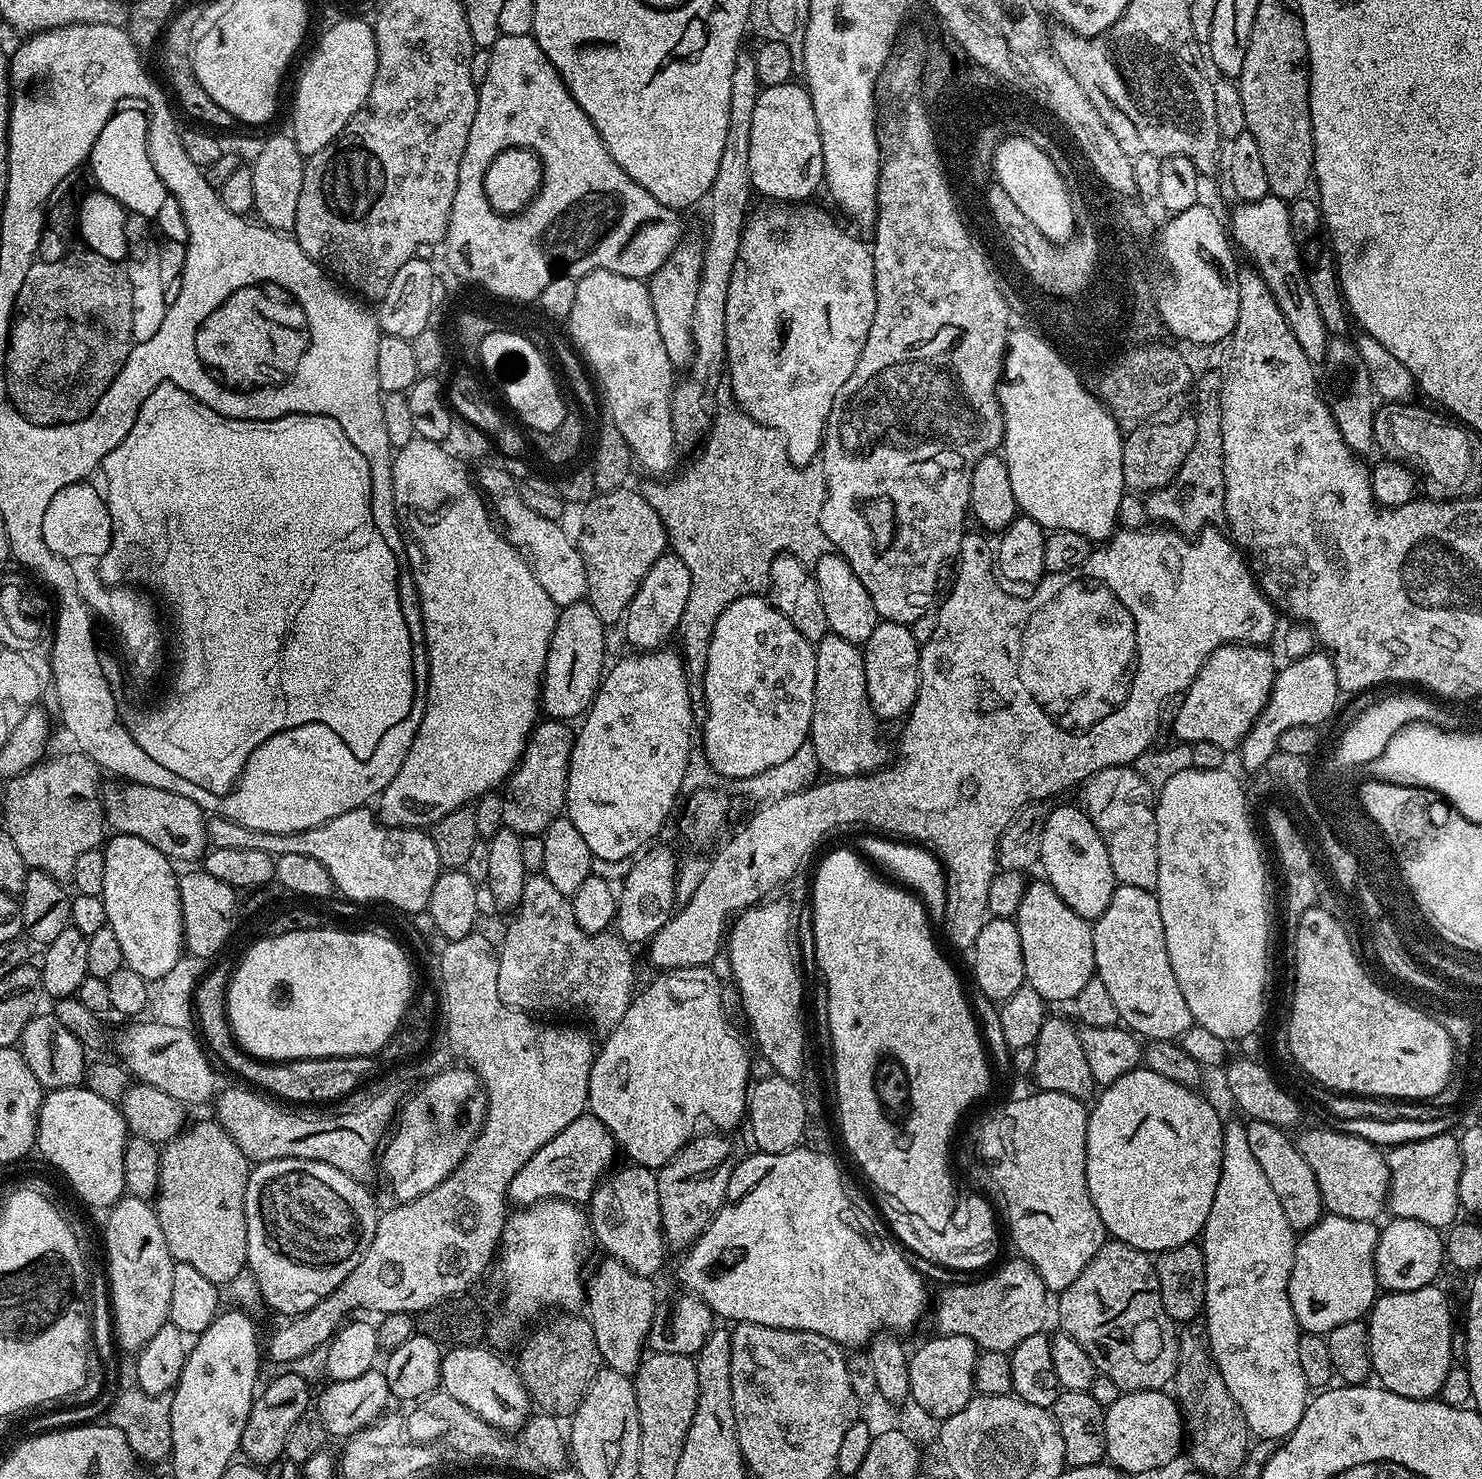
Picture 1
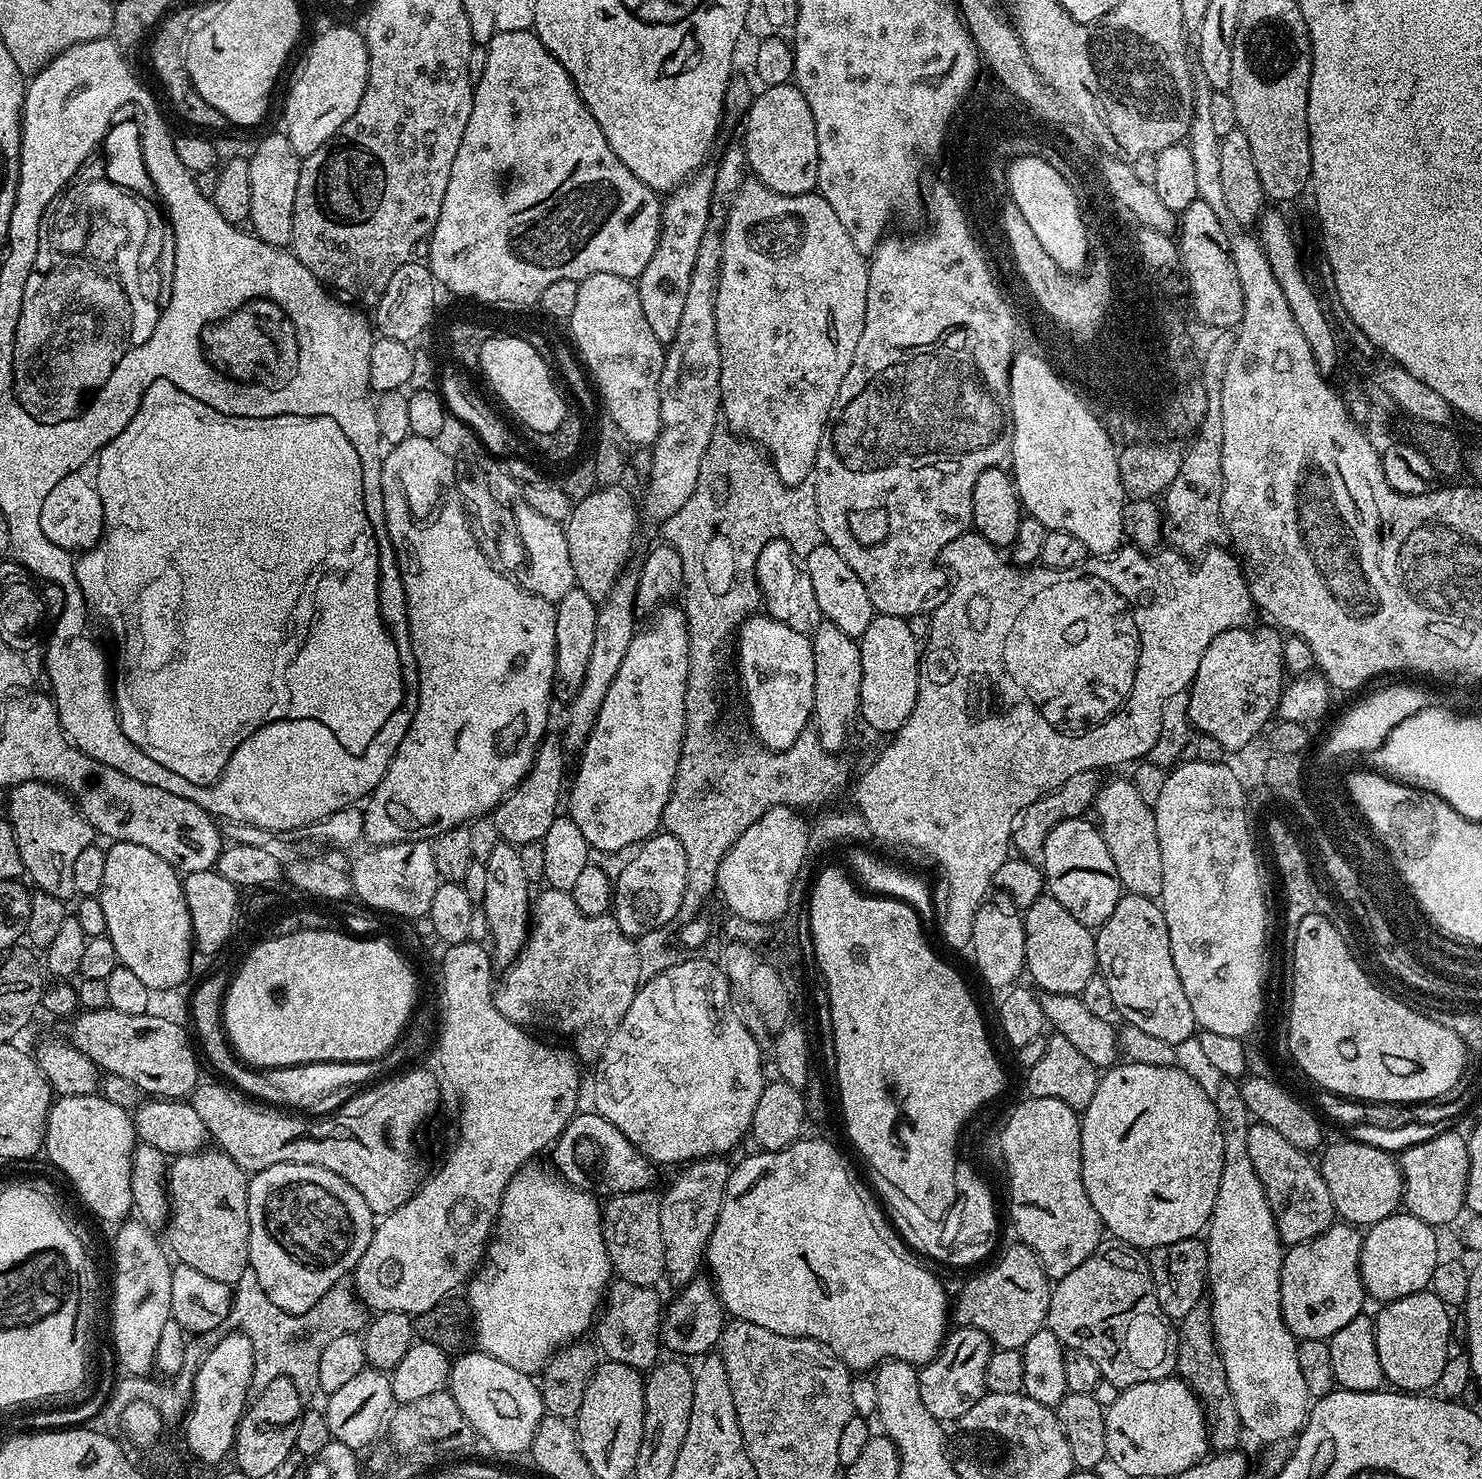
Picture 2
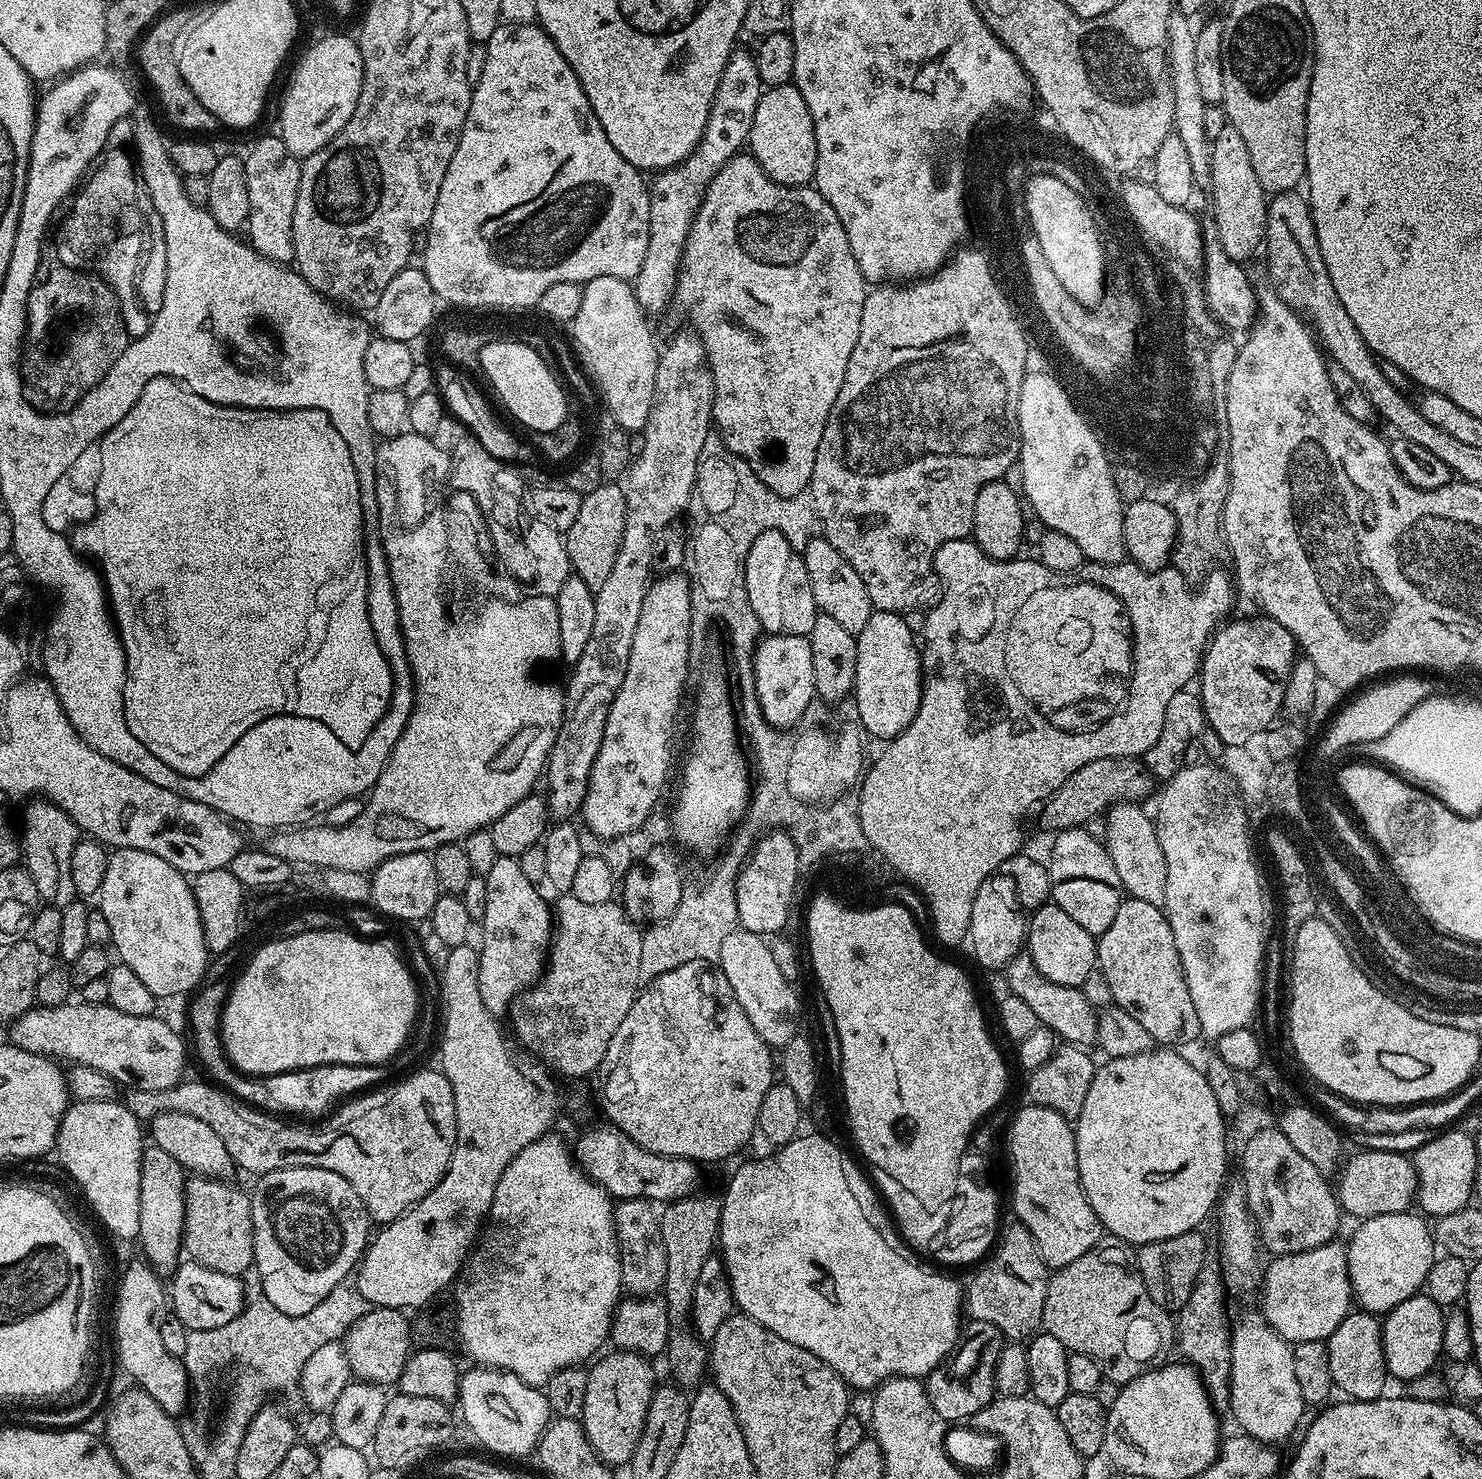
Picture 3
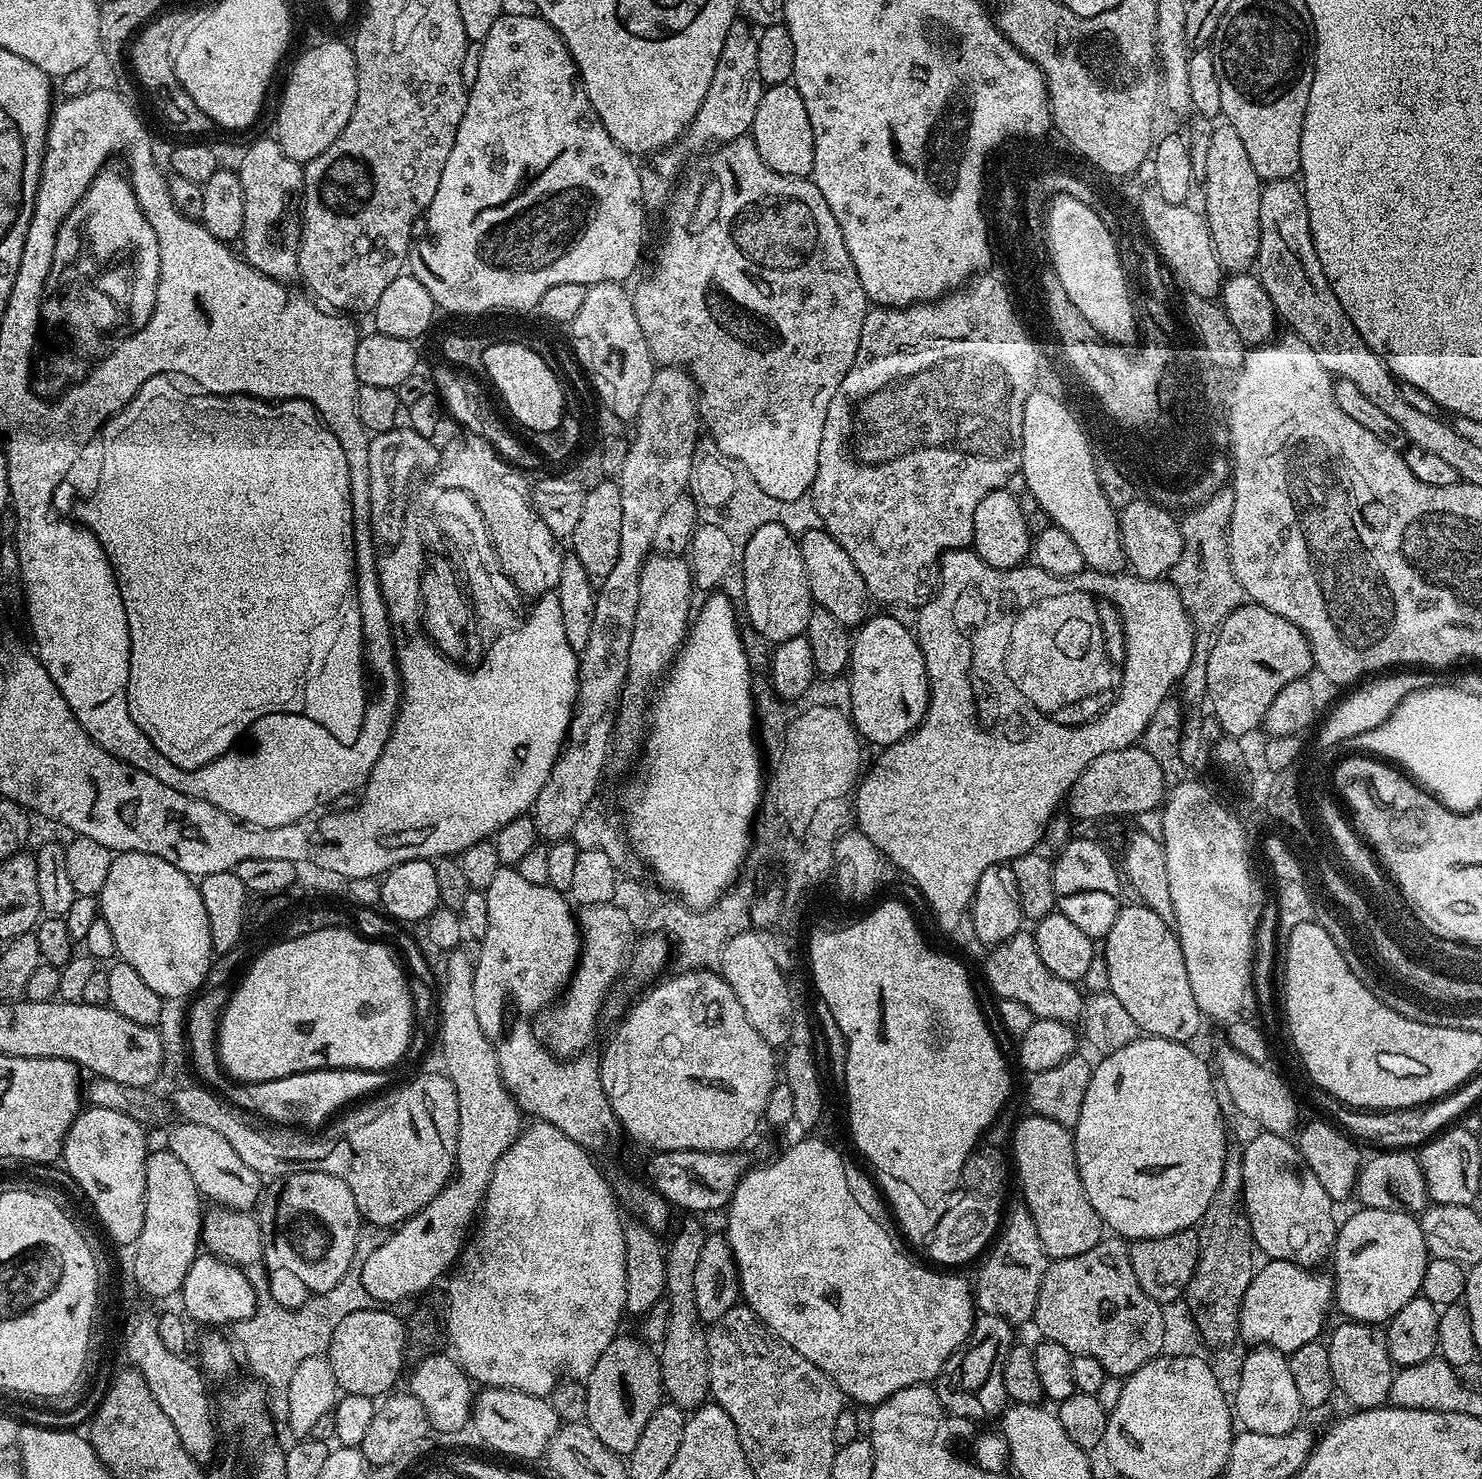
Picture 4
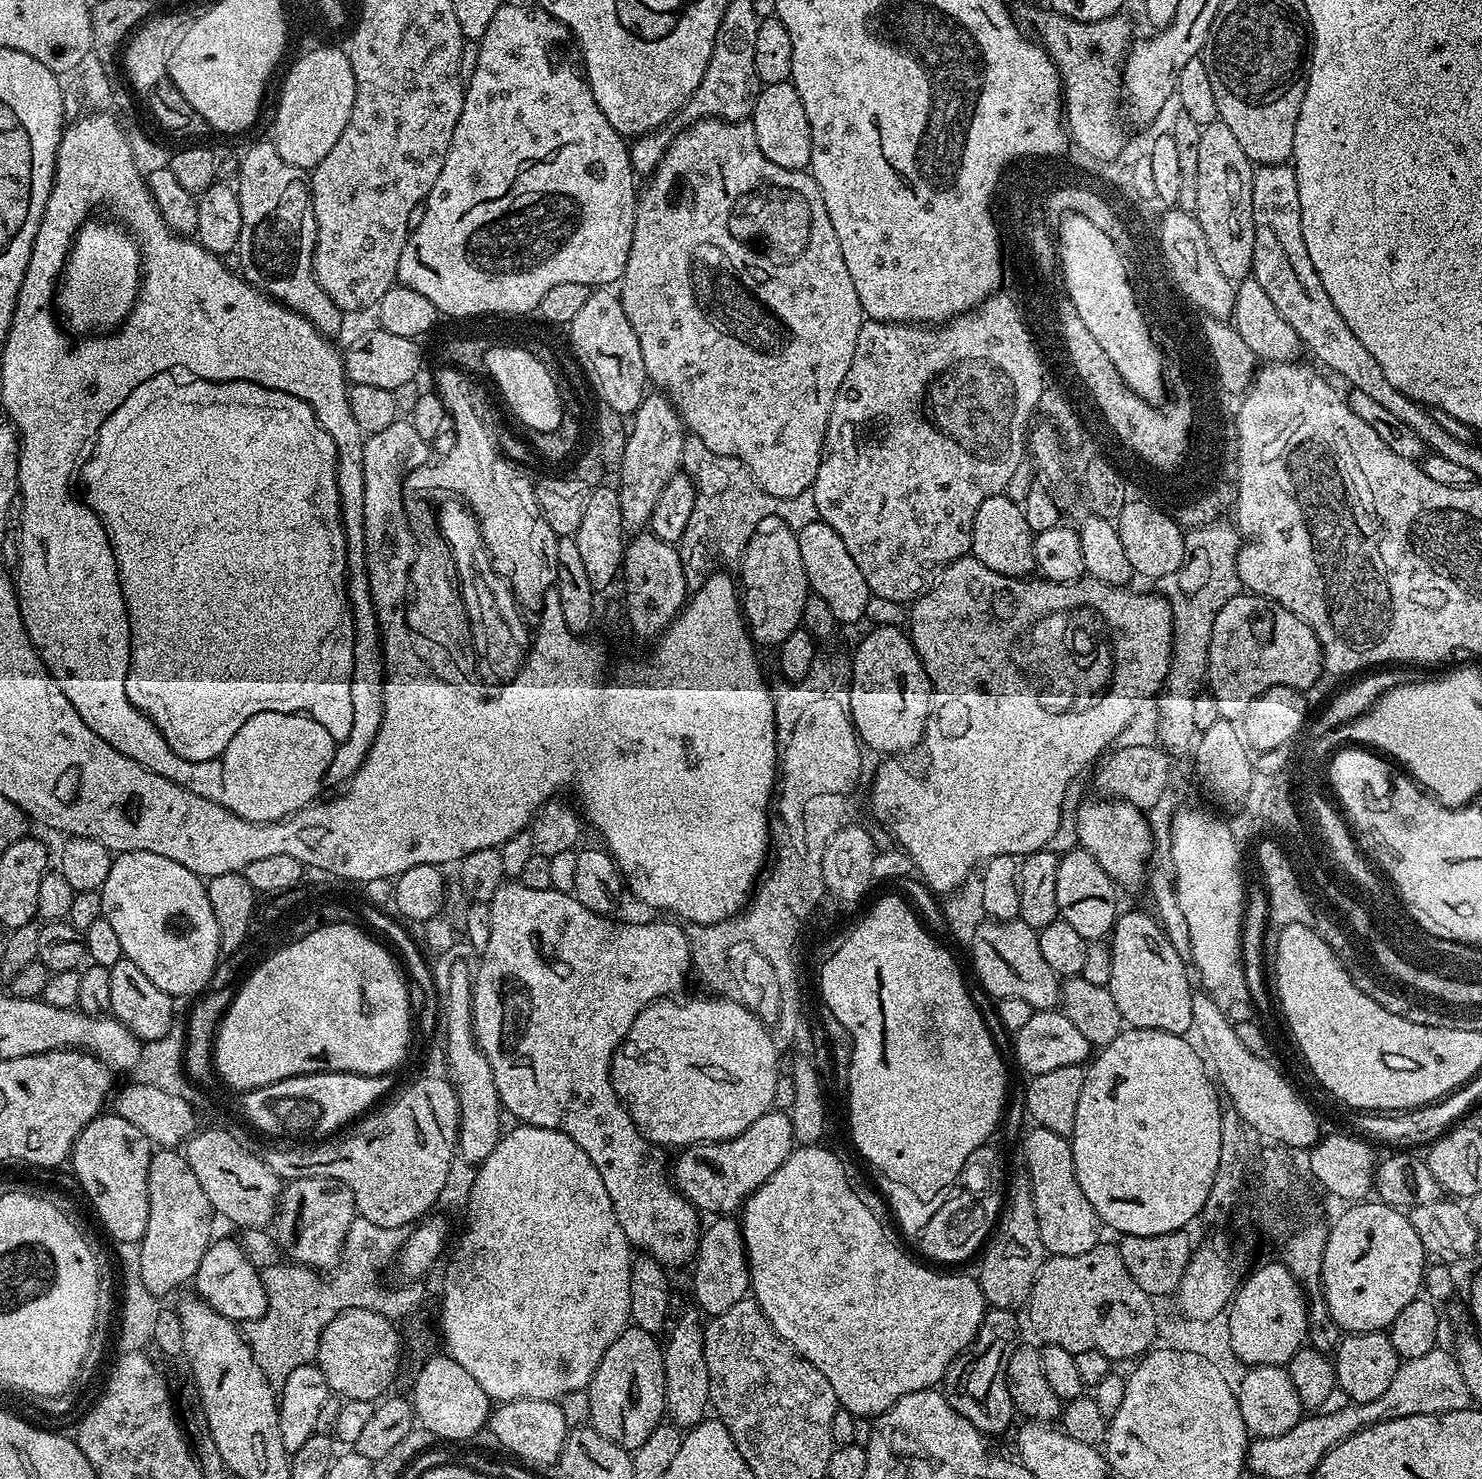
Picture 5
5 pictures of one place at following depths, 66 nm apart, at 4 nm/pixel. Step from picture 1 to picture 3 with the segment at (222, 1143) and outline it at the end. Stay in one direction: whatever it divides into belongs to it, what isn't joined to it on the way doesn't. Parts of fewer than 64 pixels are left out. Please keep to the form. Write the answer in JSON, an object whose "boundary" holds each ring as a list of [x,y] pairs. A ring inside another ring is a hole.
{"boundary":[[[193,1175],[184,1186],[184,1243],[183,1251],[187,1253],[193,1260],[197,1260],[202,1266],[206,1266],[210,1270],[218,1270],[218,1274],[230,1274],[231,1276],[243,1277],[244,1271],[251,1269],[254,1264],[254,1234],[252,1233],[252,1206],[249,1203],[250,1196],[246,1191],[243,1192],[240,1188],[235,1188],[232,1184],[227,1184],[229,1181],[224,1178],[213,1178],[211,1176]]]}

